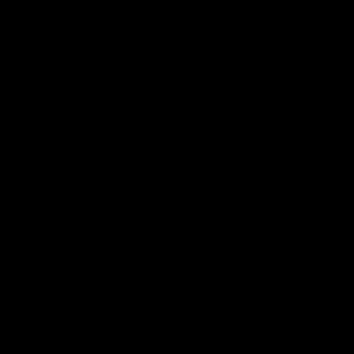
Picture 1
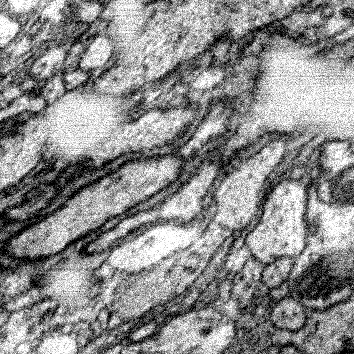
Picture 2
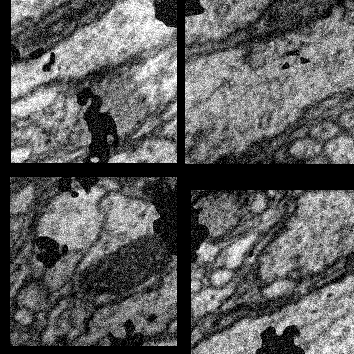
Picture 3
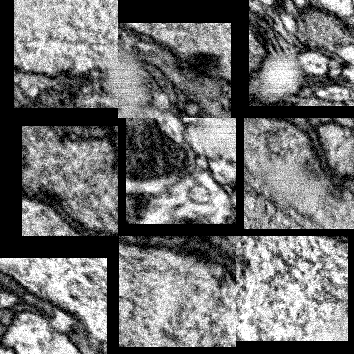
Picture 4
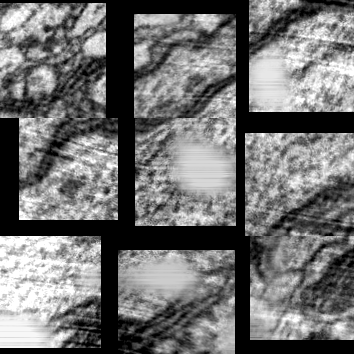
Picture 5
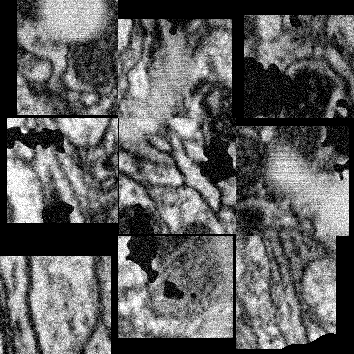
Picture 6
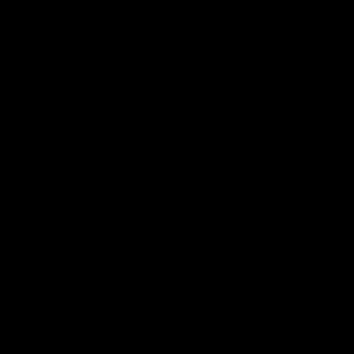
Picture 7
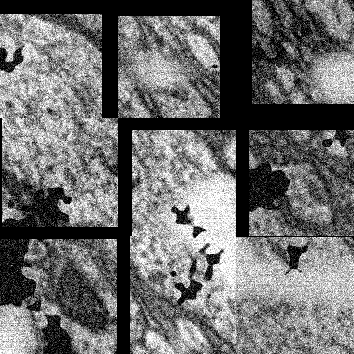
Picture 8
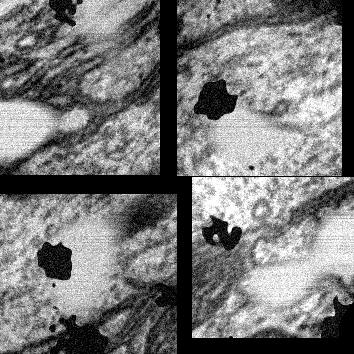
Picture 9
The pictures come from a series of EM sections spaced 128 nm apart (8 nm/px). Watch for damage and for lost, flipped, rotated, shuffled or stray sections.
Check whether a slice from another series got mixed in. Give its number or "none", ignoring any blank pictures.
6

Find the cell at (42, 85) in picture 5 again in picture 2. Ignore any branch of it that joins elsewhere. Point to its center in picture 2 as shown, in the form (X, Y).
(53, 62)

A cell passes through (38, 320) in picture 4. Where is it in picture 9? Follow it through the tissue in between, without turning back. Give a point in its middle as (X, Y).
(293, 245)

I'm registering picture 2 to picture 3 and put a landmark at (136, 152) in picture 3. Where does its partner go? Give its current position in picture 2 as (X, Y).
(174, 329)

